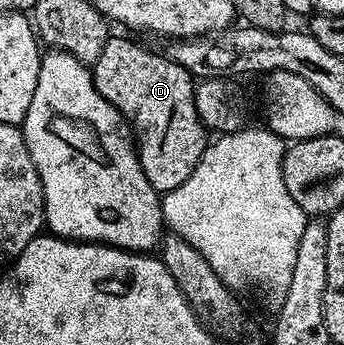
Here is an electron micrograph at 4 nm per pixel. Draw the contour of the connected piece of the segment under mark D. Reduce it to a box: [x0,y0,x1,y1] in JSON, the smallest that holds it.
[90,37,210,193]

